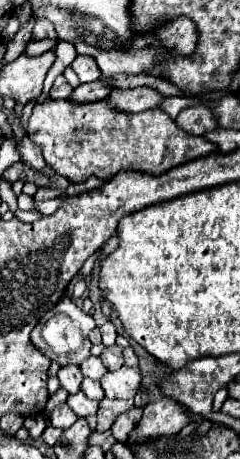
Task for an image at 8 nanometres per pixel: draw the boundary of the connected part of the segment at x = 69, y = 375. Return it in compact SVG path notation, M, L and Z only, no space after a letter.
M66 365L61 367L57 377L60 381L60 386L68 391L68 393L80 391L80 385L84 379L78 365Z

